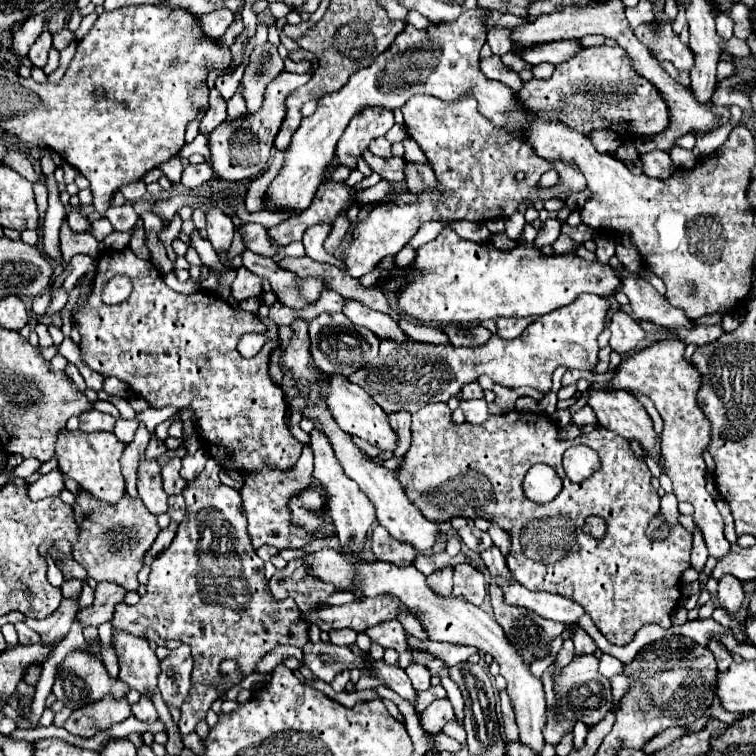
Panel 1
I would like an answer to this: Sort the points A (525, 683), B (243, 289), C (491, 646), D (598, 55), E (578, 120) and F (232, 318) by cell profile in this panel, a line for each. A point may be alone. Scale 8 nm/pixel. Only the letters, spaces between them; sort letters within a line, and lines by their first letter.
A C
B
D E
F

